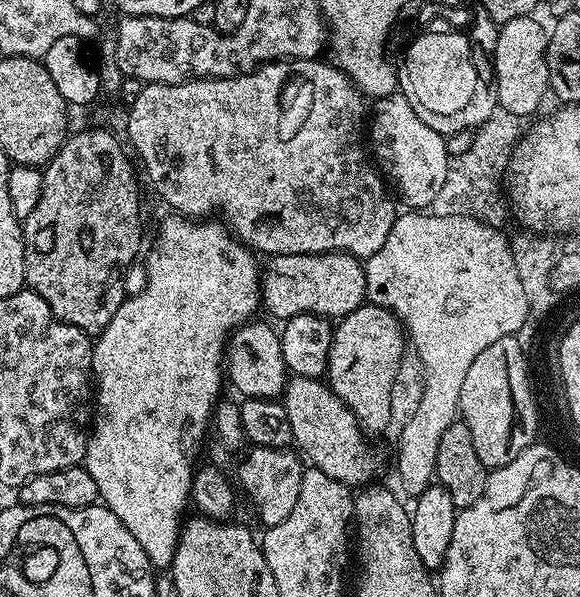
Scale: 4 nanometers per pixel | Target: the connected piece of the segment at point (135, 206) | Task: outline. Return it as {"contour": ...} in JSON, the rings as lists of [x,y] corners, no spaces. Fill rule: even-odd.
{"contour":[[[107,129],[100,131],[78,131],[69,136],[62,148],[51,157],[49,163],[45,164],[42,171],[42,192],[40,193],[40,201],[36,201],[36,209],[32,209],[32,213],[28,213],[28,217],[22,223],[22,236],[24,237],[24,261],[26,262],[26,287],[36,292],[40,297],[44,297],[44,301],[48,305],[48,309],[52,309],[52,313],[62,323],[72,325],[76,329],[80,329],[85,335],[97,337],[108,325],[108,321],[112,321],[112,317],[116,317],[116,309],[120,309],[120,305],[128,297],[126,291],[126,283],[122,280],[122,270],[133,261],[138,255],[138,246],[142,243],[142,199],[138,196],[138,175],[134,172],[135,164],[132,162],[131,156],[126,154],[122,145],[117,144],[112,133]]]}

